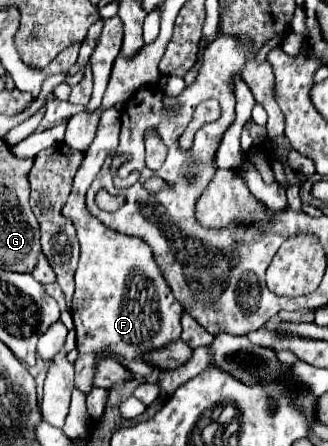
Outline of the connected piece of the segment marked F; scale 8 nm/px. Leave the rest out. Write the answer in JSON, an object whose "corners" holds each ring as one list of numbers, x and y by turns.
{"corners":[[112,107,112,109,104,111,104,115,100,119,96,139,92,141,92,145,84,153,82,167,78,169,78,173,74,177,72,193,64,205,64,215,72,219,80,244,80,257,78,269,76,269,76,293,72,299,72,319,74,319,76,335,78,335,78,339,76,339,78,359,74,361,74,373,76,373,74,383,76,383,76,389,82,391,84,395,88,395,92,391,96,363,98,363,98,359,102,359,98,353,112,353,112,355,124,357,126,361,140,361,140,359,144,359,144,353,164,349,172,341,180,339,180,315,184,311,182,305,174,299,166,281,162,279,162,273,158,271,158,267,154,263,150,247,138,237,124,237,124,235,104,227,86,209,84,195,86,195,90,183,94,181,94,177,98,175,98,171,102,169,104,159,118,147,118,135,120,135,120,113]]}

